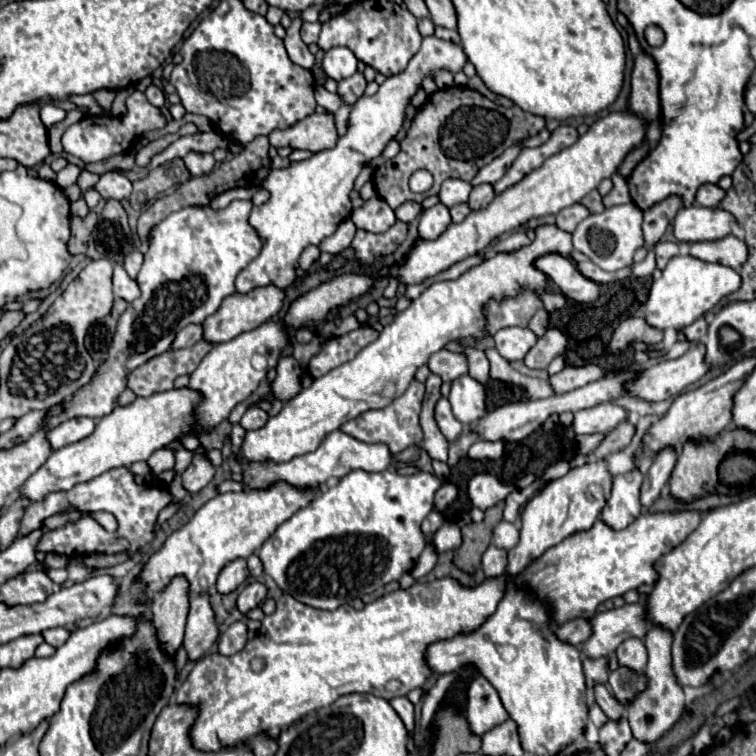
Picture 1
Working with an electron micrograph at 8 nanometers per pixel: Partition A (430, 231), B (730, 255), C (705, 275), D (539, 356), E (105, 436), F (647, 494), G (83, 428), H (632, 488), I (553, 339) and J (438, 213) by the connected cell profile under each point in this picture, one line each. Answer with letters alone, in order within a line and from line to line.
A J
B
C
D I
E
F
G
H

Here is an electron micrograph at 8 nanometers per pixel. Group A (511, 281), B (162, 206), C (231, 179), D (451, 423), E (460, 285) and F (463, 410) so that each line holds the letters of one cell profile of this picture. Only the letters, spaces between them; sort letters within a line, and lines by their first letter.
A E
B C
D
F

